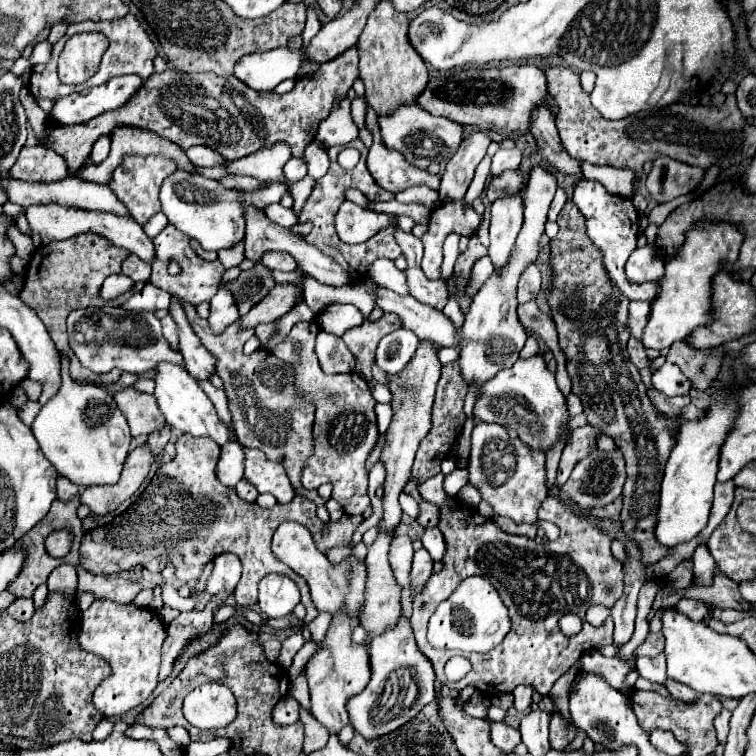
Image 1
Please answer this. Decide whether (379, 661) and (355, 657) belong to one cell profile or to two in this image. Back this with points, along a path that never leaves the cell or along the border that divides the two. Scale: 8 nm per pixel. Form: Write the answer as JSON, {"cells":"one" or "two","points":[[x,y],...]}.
{"cells":"two","points":[[349,723],[347,703],[353,697],[356,697],[358,694],[360,694],[362,690],[364,690],[364,688],[368,685],[371,676],[367,644]]}

